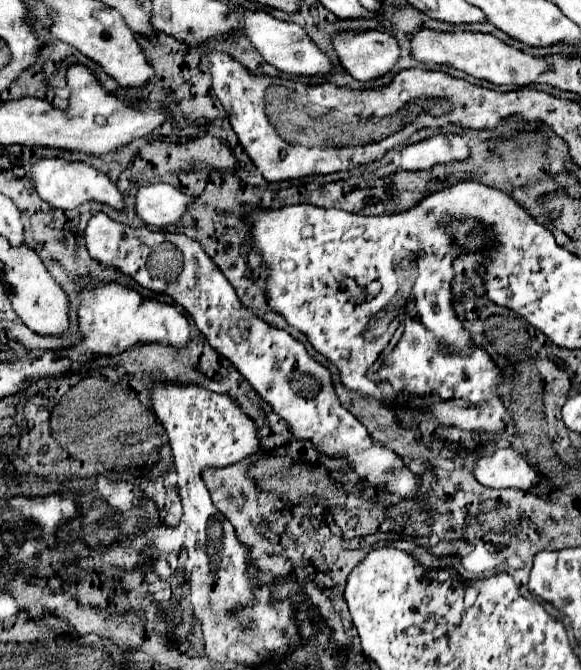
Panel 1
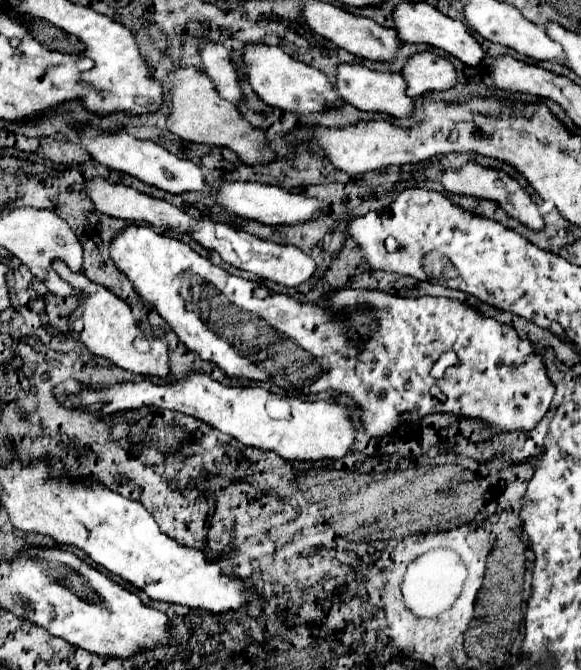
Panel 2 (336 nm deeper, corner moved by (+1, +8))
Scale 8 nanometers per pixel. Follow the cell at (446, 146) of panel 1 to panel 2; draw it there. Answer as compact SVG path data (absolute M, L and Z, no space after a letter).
M466 164L464 168L460 170L446 170L440 178L442 186L446 188L446 192L450 194L462 194L462 196L476 196L476 198L482 198L482 200L492 200L496 202L508 216L520 220L524 226L528 226L530 230L534 232L540 232L544 230L544 218L542 214L538 212L538 206L536 202L532 202L530 194L518 184L518 180L510 178L508 174L500 172L500 170L490 170L490 168L484 168L484 166L478 166L478 164Z

